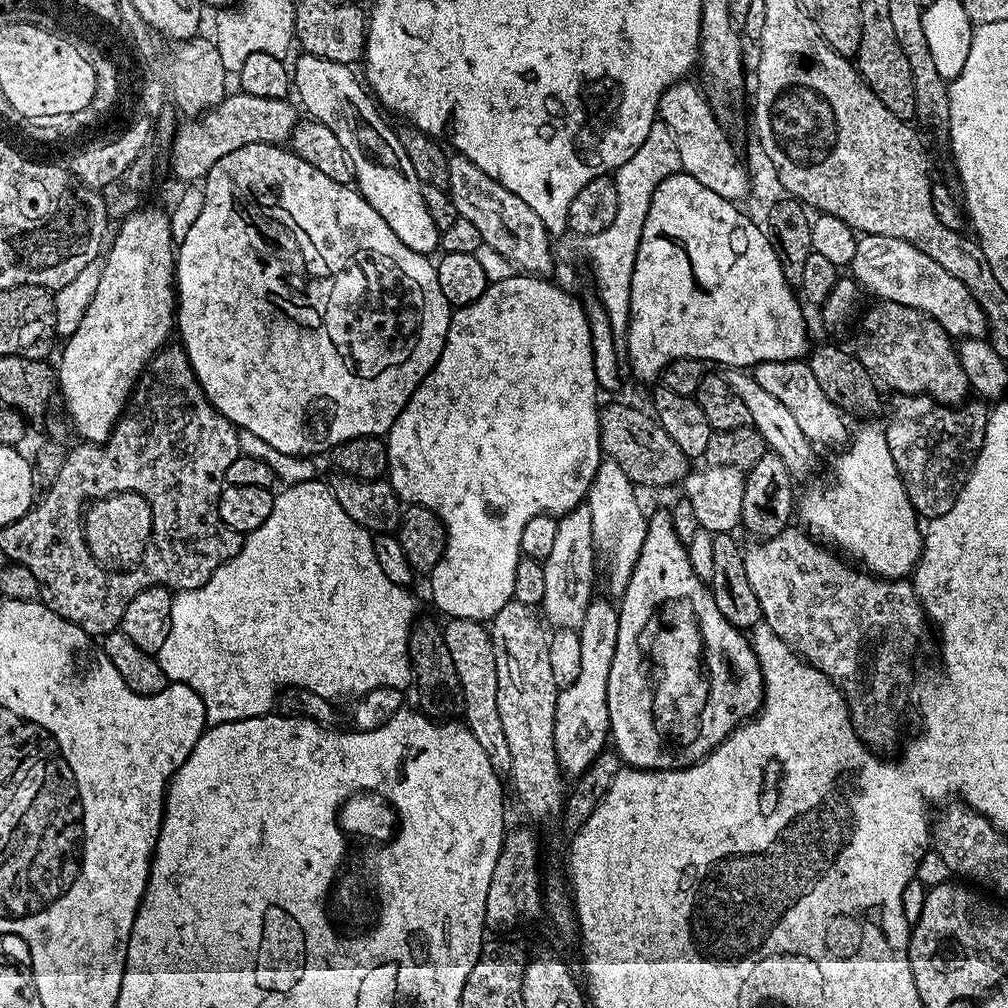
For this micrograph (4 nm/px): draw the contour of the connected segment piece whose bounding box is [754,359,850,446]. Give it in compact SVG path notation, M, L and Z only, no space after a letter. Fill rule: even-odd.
M803 359L758 364L754 369L754 377L758 385L768 390L770 394L774 394L774 397L778 398L791 414L794 414L802 433L806 434L806 438L814 445L840 444L839 446L844 446L849 443L850 428L844 425L845 413L837 408L834 402L830 402L830 398L826 398L822 386L818 386L814 374Z

